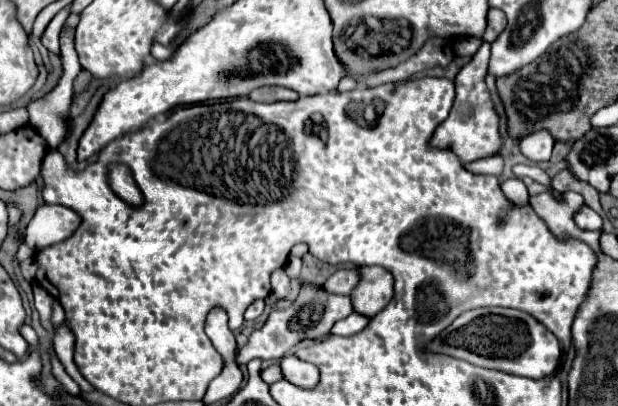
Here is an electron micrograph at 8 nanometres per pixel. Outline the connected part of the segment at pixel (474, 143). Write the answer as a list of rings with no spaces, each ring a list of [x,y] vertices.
[[[483,42],[483,46],[477,50],[473,60],[461,68],[461,72],[455,78],[455,104],[451,108],[449,118],[435,130],[433,134],[433,146],[443,150],[453,150],[459,160],[473,162],[477,158],[489,158],[497,156],[503,146],[503,138],[499,132],[499,114],[495,110],[495,104],[491,100],[491,94],[485,86],[485,74],[487,74],[487,62],[489,62],[489,44]]]

